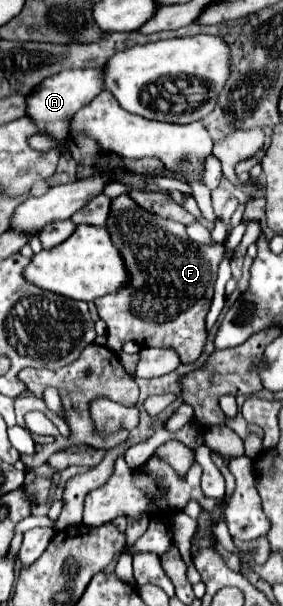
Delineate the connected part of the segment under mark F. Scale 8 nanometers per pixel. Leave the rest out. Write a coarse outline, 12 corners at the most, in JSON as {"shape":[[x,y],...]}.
{"shape":[[127,194],[107,230],[129,270],[95,300],[107,348],[205,346],[225,246]]}

